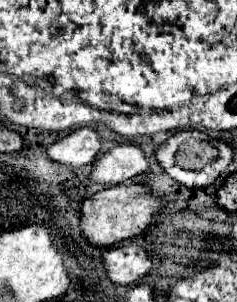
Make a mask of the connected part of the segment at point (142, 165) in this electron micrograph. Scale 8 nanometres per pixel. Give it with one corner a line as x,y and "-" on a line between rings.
120,144
110,148
92,164
90,180
96,184
124,184
124,180
142,174
148,166
144,152
132,144

